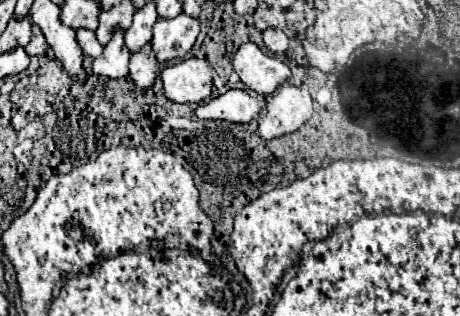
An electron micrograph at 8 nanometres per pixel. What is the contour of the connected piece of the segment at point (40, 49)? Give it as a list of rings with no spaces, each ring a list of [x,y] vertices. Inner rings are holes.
[[[33,28],[33,36],[31,42],[25,46],[25,52],[29,56],[41,56],[47,50],[47,42],[43,40],[43,32],[39,32],[39,28]]]

